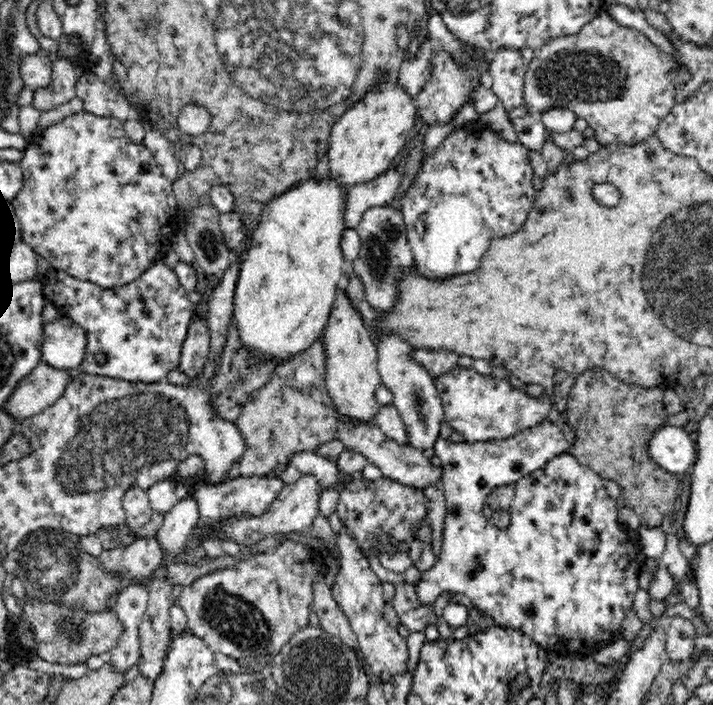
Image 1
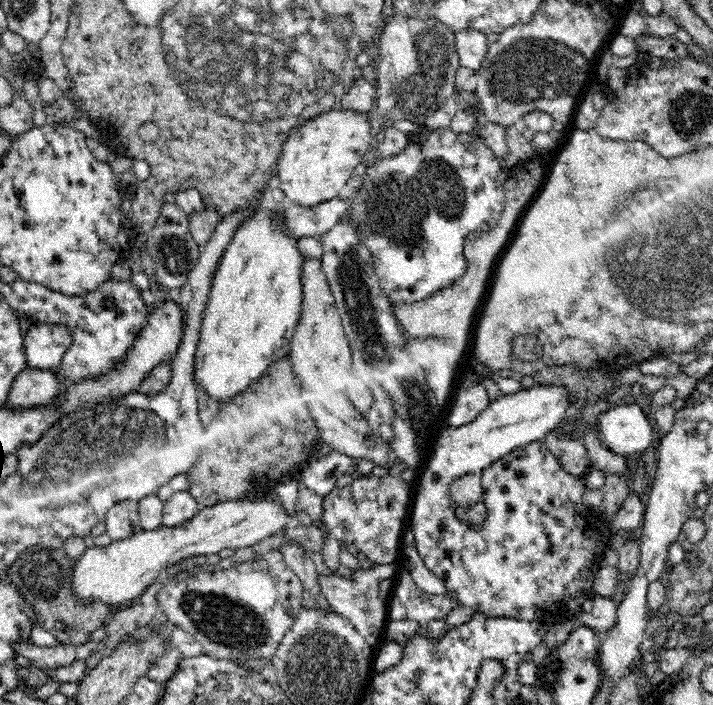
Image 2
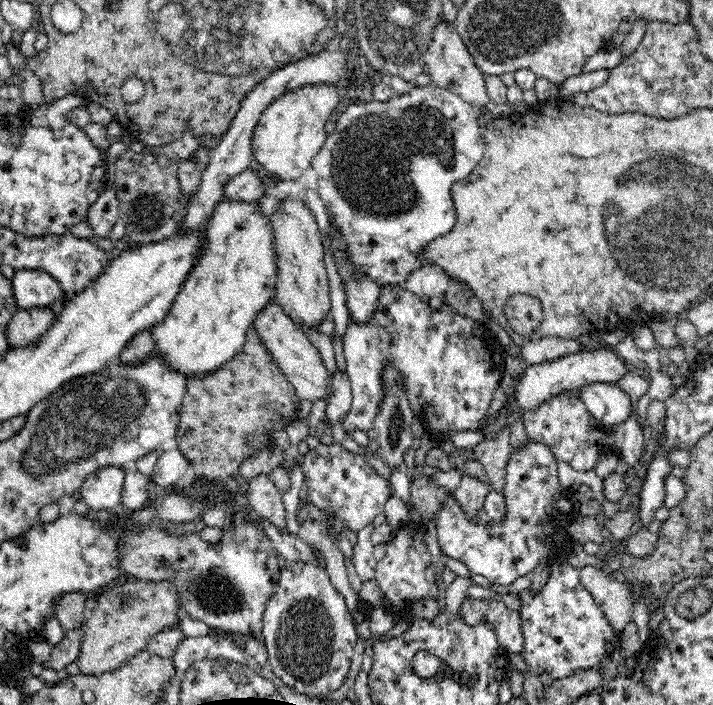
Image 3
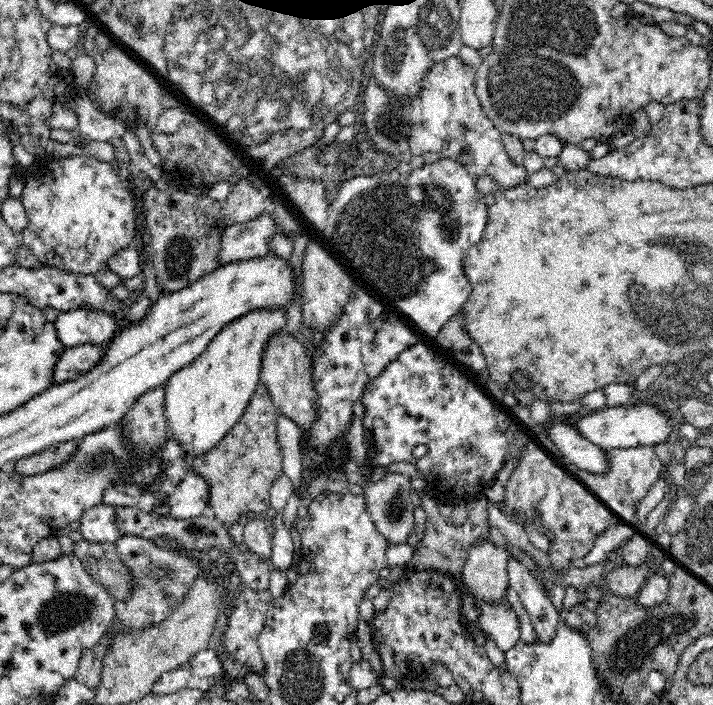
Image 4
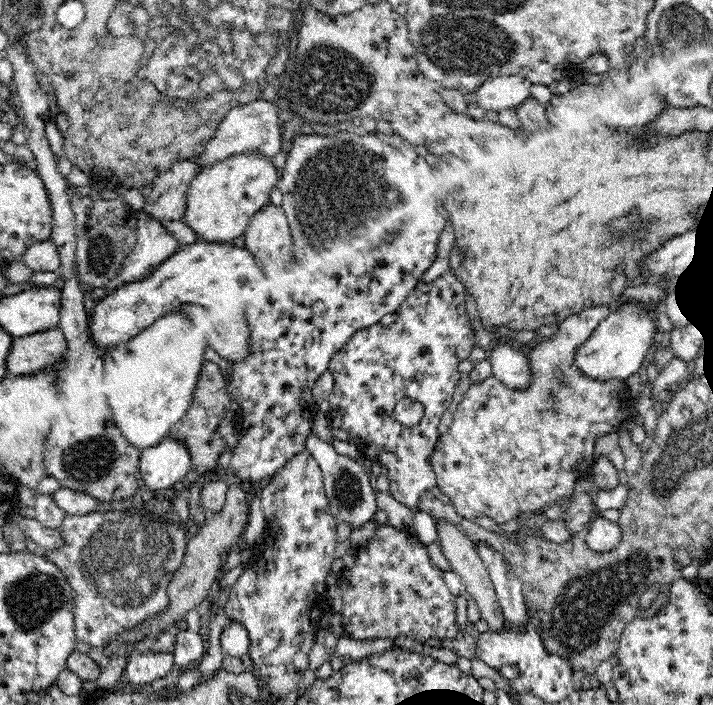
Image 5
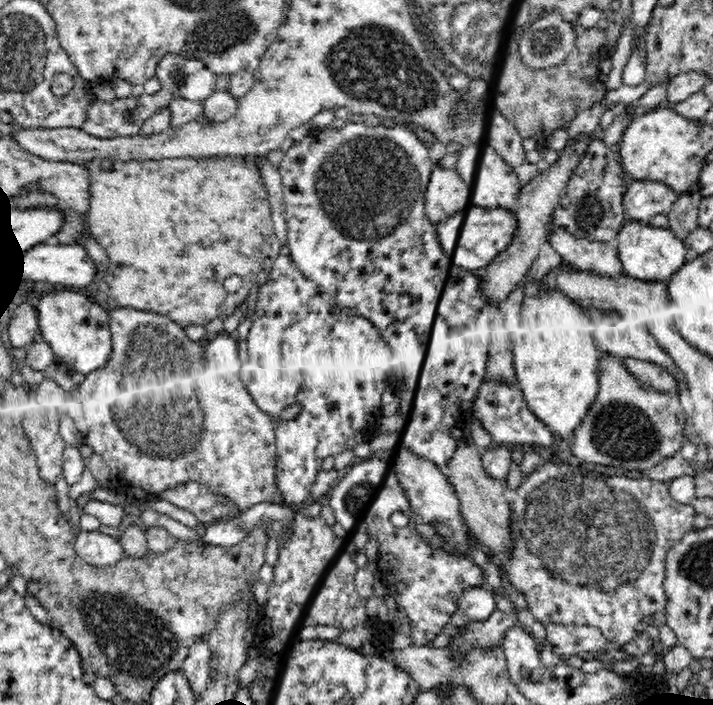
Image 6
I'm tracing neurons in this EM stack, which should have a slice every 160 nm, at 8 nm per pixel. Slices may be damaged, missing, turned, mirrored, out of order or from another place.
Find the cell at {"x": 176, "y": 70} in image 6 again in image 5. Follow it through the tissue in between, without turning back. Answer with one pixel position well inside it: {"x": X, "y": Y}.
{"x": 503, "y": 93}

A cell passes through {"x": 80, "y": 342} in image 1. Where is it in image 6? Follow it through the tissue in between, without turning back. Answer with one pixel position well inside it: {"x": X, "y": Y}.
{"x": 649, "y": 254}

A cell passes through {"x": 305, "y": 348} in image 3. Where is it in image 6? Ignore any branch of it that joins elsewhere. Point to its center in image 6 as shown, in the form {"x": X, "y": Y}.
{"x": 544, "y": 191}

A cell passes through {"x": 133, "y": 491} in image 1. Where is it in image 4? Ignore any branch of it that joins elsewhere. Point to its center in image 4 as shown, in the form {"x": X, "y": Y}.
{"x": 99, "y": 524}

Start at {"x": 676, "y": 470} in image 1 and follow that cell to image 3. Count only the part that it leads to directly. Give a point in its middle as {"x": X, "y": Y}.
{"x": 607, "y": 402}

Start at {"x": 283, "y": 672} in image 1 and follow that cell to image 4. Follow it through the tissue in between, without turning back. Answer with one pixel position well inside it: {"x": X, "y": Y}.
{"x": 307, "y": 636}

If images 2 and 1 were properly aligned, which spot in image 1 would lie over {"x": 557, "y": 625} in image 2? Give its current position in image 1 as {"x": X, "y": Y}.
{"x": 578, "y": 643}

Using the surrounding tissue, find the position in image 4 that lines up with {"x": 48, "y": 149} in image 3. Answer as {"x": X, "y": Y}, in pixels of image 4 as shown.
{"x": 85, "y": 188}

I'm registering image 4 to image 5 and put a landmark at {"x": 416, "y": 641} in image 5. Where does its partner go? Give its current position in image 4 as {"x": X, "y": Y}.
{"x": 438, "y": 691}

